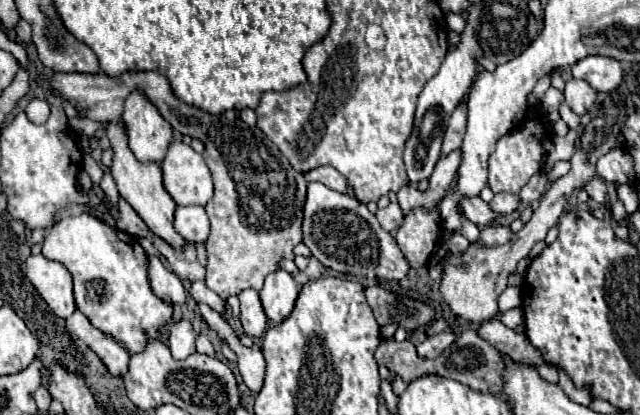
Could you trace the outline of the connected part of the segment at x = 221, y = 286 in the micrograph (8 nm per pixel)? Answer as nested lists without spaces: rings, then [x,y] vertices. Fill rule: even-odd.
[[[56,72],[52,76],[40,76],[38,86],[48,90],[54,90],[62,94],[66,100],[74,104],[76,110],[80,110],[88,120],[96,122],[118,122],[122,116],[124,100],[130,92],[140,90],[162,114],[164,120],[170,122],[174,130],[178,130],[184,136],[198,138],[204,142],[204,160],[212,172],[214,178],[214,198],[206,204],[206,212],[210,218],[210,236],[206,240],[208,250],[208,264],[206,264],[206,286],[212,288],[222,300],[228,296],[238,296],[242,290],[262,290],[264,278],[280,270],[280,260],[294,260],[294,246],[302,242],[302,218],[304,218],[304,202],[306,202],[306,180],[300,172],[296,172],[286,156],[278,150],[274,142],[270,142],[262,130],[250,128],[240,118],[234,122],[228,122],[224,116],[212,116],[202,112],[196,106],[190,106],[182,100],[178,100],[172,94],[172,88],[168,84],[168,78],[160,72],[124,72],[118,78],[102,74],[62,74]]]

